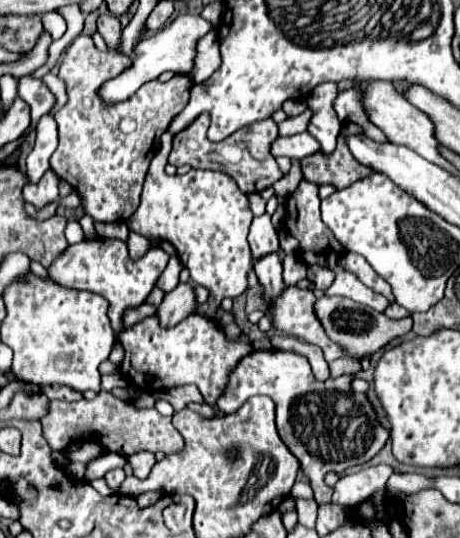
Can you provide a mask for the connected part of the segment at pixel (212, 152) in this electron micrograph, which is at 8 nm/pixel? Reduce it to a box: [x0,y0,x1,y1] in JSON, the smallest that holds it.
[168,113,282,193]

